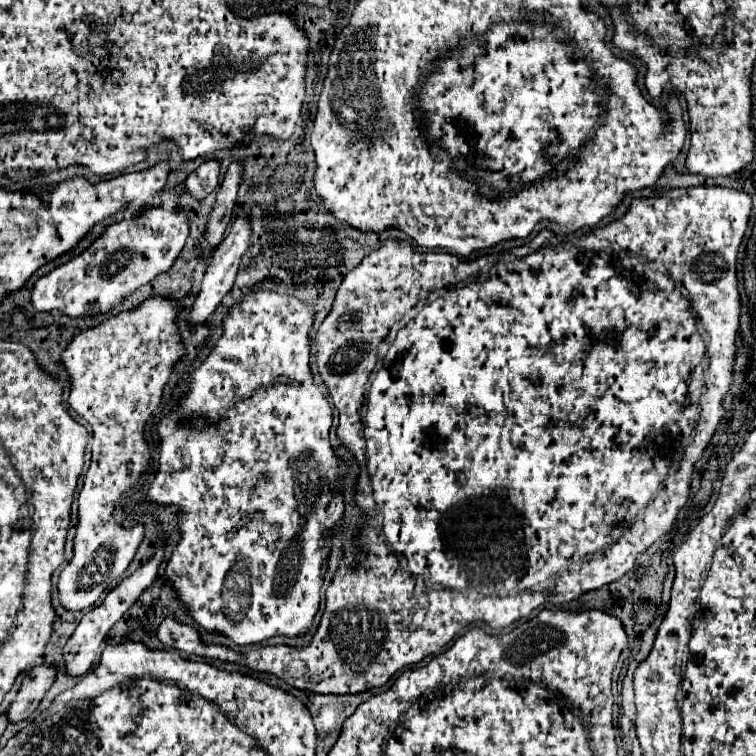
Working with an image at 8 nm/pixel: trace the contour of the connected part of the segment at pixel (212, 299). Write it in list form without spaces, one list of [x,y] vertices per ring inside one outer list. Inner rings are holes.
[[[241,215],[241,217],[233,223],[229,235],[227,235],[227,237],[221,241],[221,245],[215,249],[213,261],[209,263],[209,267],[207,267],[207,271],[205,271],[205,279],[203,279],[203,283],[201,283],[201,291],[199,291],[195,303],[193,303],[191,311],[189,311],[189,317],[187,317],[187,321],[189,321],[191,325],[203,325],[203,323],[213,315],[213,311],[217,309],[217,305],[221,303],[221,299],[231,291],[233,281],[235,281],[235,275],[237,275],[239,261],[241,261],[241,255],[243,255],[243,253],[247,251],[247,247],[249,247],[249,237],[251,237],[249,219],[247,219],[245,215]]]

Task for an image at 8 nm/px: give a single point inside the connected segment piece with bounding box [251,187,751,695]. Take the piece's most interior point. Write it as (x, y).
(467, 456)

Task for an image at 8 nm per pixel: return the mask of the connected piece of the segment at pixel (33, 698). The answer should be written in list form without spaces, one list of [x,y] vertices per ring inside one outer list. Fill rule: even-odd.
[[[49,665],[33,667],[25,675],[25,679],[19,687],[19,693],[11,701],[11,707],[7,711],[7,721],[9,723],[19,723],[19,721],[29,719],[29,715],[35,713],[35,709],[37,709],[39,701],[43,699],[43,695],[53,685],[55,675],[57,675],[55,667],[49,667]]]

